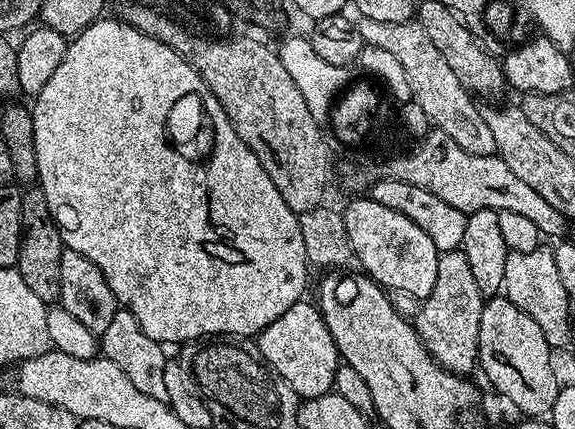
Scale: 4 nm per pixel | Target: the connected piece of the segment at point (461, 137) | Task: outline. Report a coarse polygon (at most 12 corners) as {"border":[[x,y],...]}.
{"border":[[361,18],[412,102],[471,156],[497,154],[482,107],[416,20]]}

